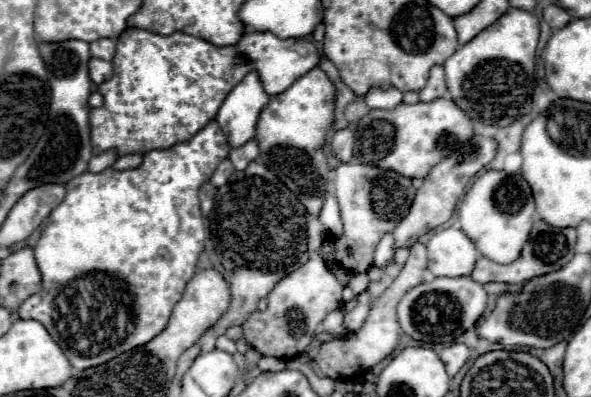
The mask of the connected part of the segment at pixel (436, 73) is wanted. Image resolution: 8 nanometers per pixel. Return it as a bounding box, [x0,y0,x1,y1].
[418,66,448,102]

